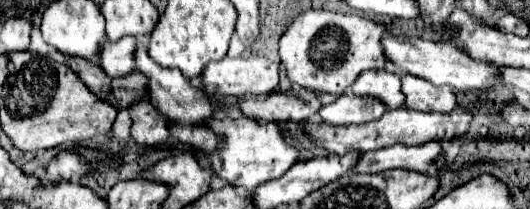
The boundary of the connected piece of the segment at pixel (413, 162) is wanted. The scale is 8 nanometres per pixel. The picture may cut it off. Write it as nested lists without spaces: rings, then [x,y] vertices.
[[[441,143],[427,145],[391,145],[377,151],[367,151],[355,173],[381,173],[387,169],[415,169],[419,173],[437,173],[437,157],[443,153]]]

